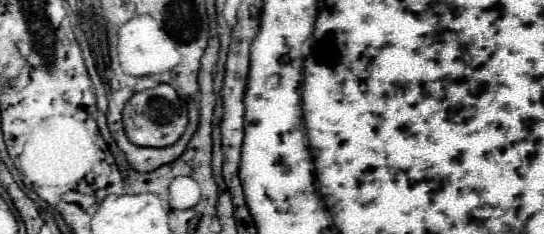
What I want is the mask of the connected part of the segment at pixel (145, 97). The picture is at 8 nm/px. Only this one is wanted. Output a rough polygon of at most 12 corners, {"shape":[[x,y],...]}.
{"shape":[[170,84],[136,92],[122,110],[132,144],[176,144],[188,110]]}

